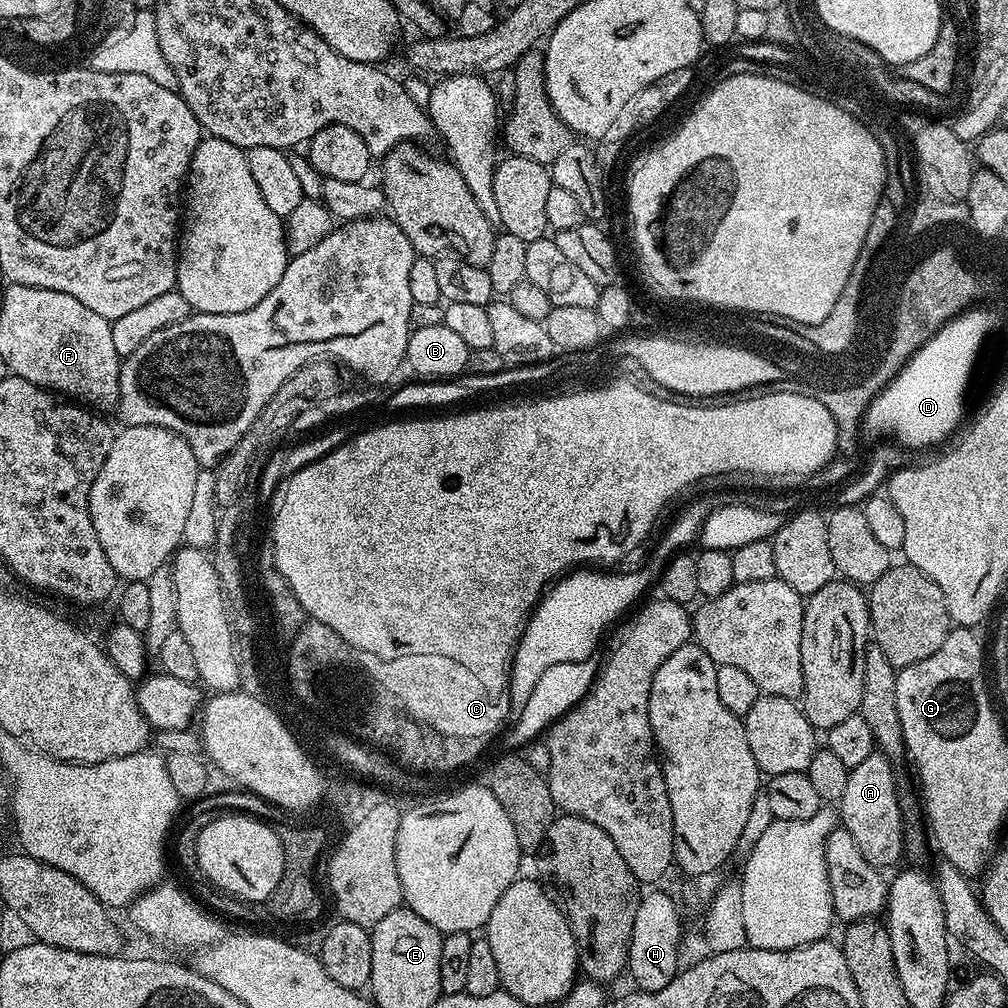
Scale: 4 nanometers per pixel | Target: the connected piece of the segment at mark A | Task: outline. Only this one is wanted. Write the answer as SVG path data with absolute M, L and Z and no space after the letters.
M874 750L870 758L858 762L846 778L846 790L838 802L838 820L850 835L854 843L870 862L870 866L881 870L888 870L891 864L896 864L904 850L904 816L900 811L901 793L896 792L896 771L891 760L885 758L884 753Z

